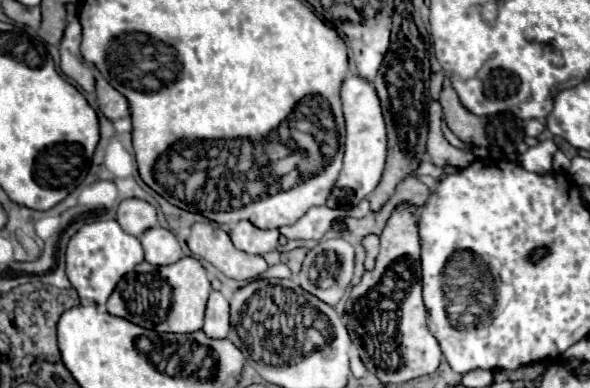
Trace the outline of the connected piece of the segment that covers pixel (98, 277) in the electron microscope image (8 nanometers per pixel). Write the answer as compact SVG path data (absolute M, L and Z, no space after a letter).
M98 220L84 224L68 242L66 250L66 276L76 288L82 302L106 304L108 296L116 288L118 280L132 272L136 264L144 260L142 244L136 236L126 234L116 220Z

